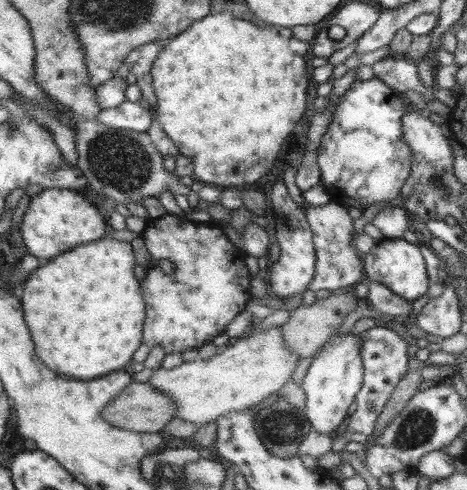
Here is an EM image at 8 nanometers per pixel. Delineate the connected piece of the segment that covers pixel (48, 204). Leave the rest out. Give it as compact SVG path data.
M56 187L50 189L44 188L40 193L32 195L28 209L24 212L23 220L20 223L22 237L29 254L52 258L52 256L58 256L62 252L71 251L75 246L94 242L108 235L110 232L108 221L102 217L102 214L96 208L97 206L88 201L84 195L78 193L76 190Z

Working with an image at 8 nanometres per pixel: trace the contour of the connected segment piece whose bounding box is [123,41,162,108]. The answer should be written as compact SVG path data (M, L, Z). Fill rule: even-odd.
M159 41L148 42L148 44L130 51L123 62L128 70L136 76L137 85L142 91L142 98L145 98L152 108L156 108L157 98L152 86L151 68L161 48Z

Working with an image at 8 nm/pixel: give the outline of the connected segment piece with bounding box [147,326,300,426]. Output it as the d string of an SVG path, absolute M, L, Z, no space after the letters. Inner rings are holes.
M280 326L265 330L255 327L248 337L238 337L232 340L207 360L198 357L194 362L183 362L180 366L169 370L161 367L153 372L152 378L148 380L147 384L175 405L175 417L203 426L215 422L219 417L224 417L229 413L250 409L269 395L278 393L281 387L284 387L290 380L299 360L300 358L296 354L292 354L286 348Z

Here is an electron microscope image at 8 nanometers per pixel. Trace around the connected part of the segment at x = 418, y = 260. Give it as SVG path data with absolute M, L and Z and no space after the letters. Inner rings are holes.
M383 238L370 249L370 252L361 255L361 257L368 280L380 282L410 303L427 294L428 285L431 282L428 278L423 254L417 245L404 238Z

